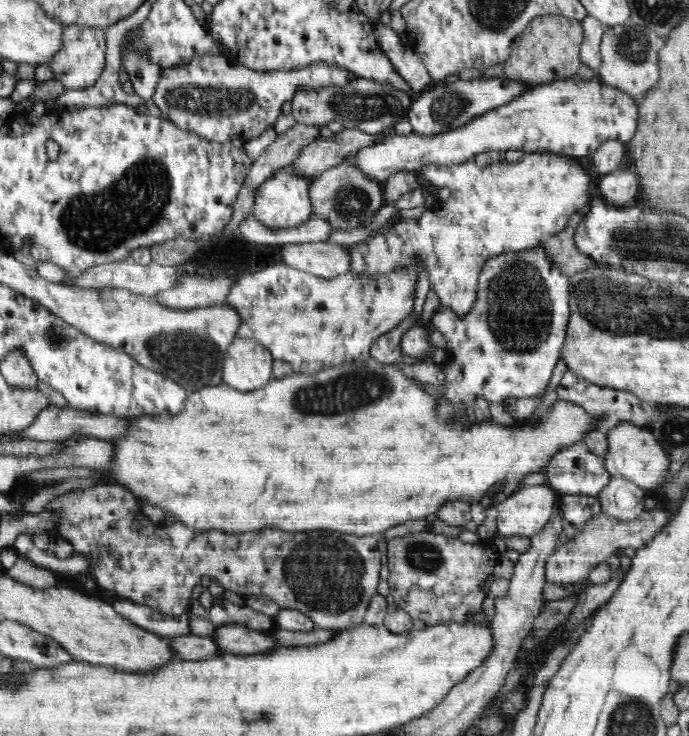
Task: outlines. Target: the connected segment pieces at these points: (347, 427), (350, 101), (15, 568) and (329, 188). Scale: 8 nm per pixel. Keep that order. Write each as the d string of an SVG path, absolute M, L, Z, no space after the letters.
M368 356L368 360L365 360L365 361L364 361L364 362L359 362L359 363L344 363L344 364L341 364L341 365L340 365L340 366L339 366L339 367L332 367L332 368L329 368L329 369L323 369L323 370L322 370L322 371L318 371L318 372L317 372L317 373L296 373L296 372L293 372L293 371L292 371L292 372L291 372L291 373L290 373L290 374L288 374L288 375L286 375L286 376L285 376L285 377L282 377L282 378L279 378L279 379L276 379L276 378L272 378L272 380L271 380L271 381L270 381L270 382L267 382L267 383L266 383L266 384L265 384L265 385L264 385L264 386L263 386L263 387L262 387L262 388L259 388L259 389L256 389L256 390L255 390L255 391L250 391L250 392L242 392L242 391L238 391L238 390L236 390L236 389L234 389L234 388L230 388L230 386L228 386L228 385L226 385L226 384L220 384L220 385L218 385L218 386L211 386L211 387L204 387L204 388L201 388L201 389L200 389L200 390L197 390L197 391L194 391L194 392L191 392L191 391L188 391L188 392L187 392L187 396L186 396L186 400L184 400L184 406L182 406L182 409L181 409L181 410L180 410L180 412L178 412L178 413L177 413L177 414L174 414L174 415L172 415L172 414L163 414L163 415L160 415L160 414L150 414L150 416L148 416L148 415L142 415L142 416L136 416L136 417L134 417L134 416L132 416L132 418L128 418L128 428L126 428L126 432L124 432L124 434L122 434L122 436L118 436L118 437L122 437L122 440L118 440L118 442L116 442L116 446L118 446L118 454L116 454L116 460L113 460L113 454L112 454L112 460L110 460L110 461L109 461L109 463L112 463L112 468L110 468L110 476L112 476L112 480L116 480L116 482L118 482L118 485L120 485L120 484L122 484L122 486L124 486L124 489L125 489L125 490L128 490L128 491L129 491L129 492L130 492L130 493L131 493L131 494L132 494L132 495L133 495L133 496L134 496L134 497L136 497L136 498L137 498L137 499L138 499L138 501L140 501L140 502L144 502L144 503L148 503L148 504L151 504L151 506L160 506L160 508L162 508L162 509L163 509L163 510L165 510L165 512L167 512L167 513L170 513L170 515L171 515L171 516L172 516L172 518L176 518L176 519L178 519L178 520L180 520L180 521L181 521L181 523L182 523L182 524L183 524L183 525L184 525L184 526L186 526L186 527L190 527L190 528L193 528L193 529L196 529L196 530L198 530L198 531L212 531L212 530L214 530L214 531L224 531L224 532L228 532L228 533L247 533L247 532L250 532L250 531L262 531L262 530L266 530L266 529L267 529L267 528L268 528L268 526L270 526L270 528L278 528L278 529L280 529L280 528L282 528L282 530L285 530L285 531L290 531L290 532L296 532L296 531L302 531L302 532L304 532L304 531L308 531L308 530L332 530L332 531L334 531L334 532L342 532L342 533L346 533L346 534L348 534L348 535L352 535L352 536L358 536L358 537L360 537L360 536L368 536L368 535L379 535L379 534L383 534L383 533L384 533L384 532L386 532L386 530L388 530L388 529L390 529L390 528L392 528L392 527L395 527L395 526L398 526L398 525L400 525L400 524L403 524L403 523L405 523L405 522L406 522L406 521L408 521L408 520L420 520L420 519L426 519L426 518L427 518L427 517L428 517L428 516L430 516L430 514L434 514L434 515L436 515L436 514L437 514L437 510L438 510L438 509L440 509L440 504L444 504L444 500L452 500L452 501L454 501L454 500L458 500L458 501L468 501L468 502L472 502L472 503L480 503L480 502L481 502L481 499L482 499L482 498L483 498L483 497L485 497L485 496L487 496L487 495L488 495L488 496L489 496L489 494L488 494L488 492L490 492L490 491L494 491L494 490L495 490L495 492L497 492L497 491L498 491L498 492L499 492L499 491L501 491L501 490L502 490L502 488L506 488L506 486L512 486L512 484L516 484L516 483L517 483L517 482L520 482L520 481L521 481L521 480L522 480L522 478L524 478L524 476L526 476L526 474L536 474L536 472L541 472L541 473L544 473L544 474L545 474L545 469L546 469L546 466L548 466L548 460L550 460L550 458L552 458L552 456L554 456L554 454L556 454L556 452L557 452L557 450L558 450L558 449L560 449L560 448L565 448L565 446L566 446L566 445L570 445L570 444L576 444L576 442L582 442L582 438L584 438L584 432L588 432L588 430L589 430L589 429L592 429L592 428L599 428L599 426L598 426L598 424L600 424L600 421L598 421L598 419L594 419L594 417L592 417L592 415L590 415L590 413L588 413L588 412L586 412L586 409L584 409L584 408L582 408L582 406L580 406L580 405L578 405L578 403L576 403L576 404L574 404L574 403L572 403L572 402L570 402L570 401L566 401L566 400L562 400L562 399L560 399L560 398L558 398L558 399L557 399L557 400L556 400L556 401L555 401L555 402L554 402L554 403L553 403L553 404L552 404L552 406L550 406L550 408L548 408L548 412L546 412L546 414L544 414L544 417L543 417L543 418L542 418L542 419L541 419L541 420L540 420L540 421L538 421L538 422L537 422L537 423L526 423L526 422L525 422L525 421L526 421L526 420L522 420L522 421L516 421L516 422L515 422L515 425L513 425L513 426L511 426L511 427L510 427L510 426L504 426L504 425L500 425L500 424L498 424L498 422L495 422L495 421L493 421L493 420L492 420L492 419L491 419L491 420L488 420L488 421L487 421L487 422L486 422L486 424L484 424L484 422L480 422L480 421L477 421L477 420L476 420L476 421L474 421L474 422L473 422L473 423L470 423L470 426L468 426L468 425L466 425L466 426L464 426L464 425L462 425L462 423L460 423L460 424L454 424L454 423L452 423L452 424L440 424L440 420L436 420L436 411L434 411L434 410L432 410L432 408L433 408L433 405L434 405L434 404L436 404L436 399L432 399L432 393L428 393L428 390L427 390L427 386L426 386L426 385L425 385L425 384L422 384L422 383L421 383L421 382L420 382L420 381L417 381L417 380L416 380L416 379L414 379L414 378L412 378L412 377L410 377L410 376L407 376L407 375L406 375L406 374L404 374L404 372L402 372L402 370L400 370L400 368L399 368L399 367L398 367L398 365L396 365L396 363L392 363L392 364L390 364L390 363L386 363L386 364L384 364L384 363L382 363L382 362L380 362L380 361L378 361L378 359L374 359L374 357L372 357L372 356Z
M357 78L343 87L336 85L315 89L300 87L291 100L291 115L294 123L316 126L316 124L327 125L335 120L346 128L358 129L374 135L406 119L413 97L404 91L392 88L389 84Z
M18 557L11 568L4 570L14 581L35 589L49 589L58 584L58 575L51 570L34 565L26 558Z
M346 159L312 178L309 181L311 208L314 208L312 216L321 216L330 223L333 230L354 230L362 226L364 220L373 217L382 202L386 202L382 198L382 186L378 182L368 182L364 175L367 174L363 174L353 160Z

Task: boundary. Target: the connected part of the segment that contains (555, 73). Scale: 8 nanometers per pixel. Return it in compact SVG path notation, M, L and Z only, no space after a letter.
M556 15L534 18L523 31L517 48L503 63L504 77L512 81L528 81L528 84L544 84L576 75L582 64L579 49L583 34L580 21Z

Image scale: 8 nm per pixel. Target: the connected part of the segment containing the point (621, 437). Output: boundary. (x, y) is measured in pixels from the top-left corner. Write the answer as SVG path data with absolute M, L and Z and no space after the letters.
M620 422L606 433L608 448L605 449L601 462L604 463L604 470L608 471L610 476L630 480L650 496L656 489L664 488L665 484L670 482L671 479L668 477L670 455L664 451L664 447L654 437L649 427L637 427L631 423Z

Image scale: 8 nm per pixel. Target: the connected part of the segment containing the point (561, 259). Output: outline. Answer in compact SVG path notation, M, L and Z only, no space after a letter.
M572 216L572 220L567 222L563 231L557 232L546 242L540 243L546 249L548 259L552 259L562 269L562 273L568 275L569 278L584 269L596 266L593 258L576 248L574 230L578 222L580 222L580 216Z

